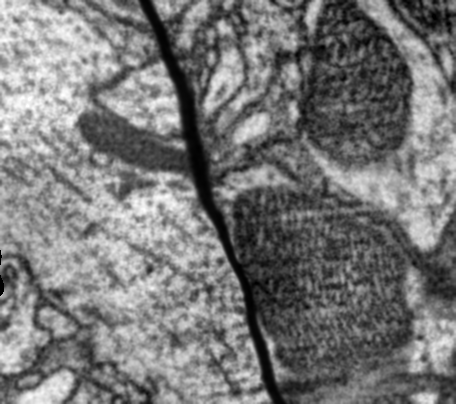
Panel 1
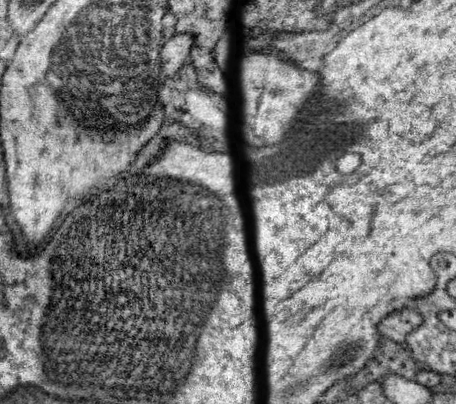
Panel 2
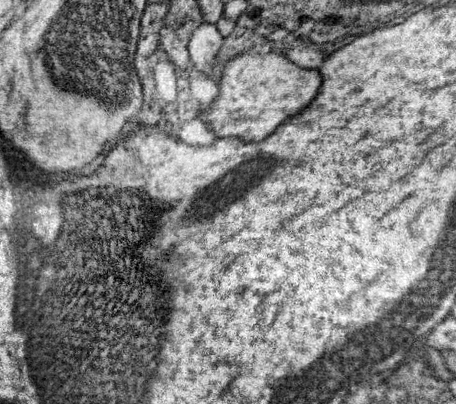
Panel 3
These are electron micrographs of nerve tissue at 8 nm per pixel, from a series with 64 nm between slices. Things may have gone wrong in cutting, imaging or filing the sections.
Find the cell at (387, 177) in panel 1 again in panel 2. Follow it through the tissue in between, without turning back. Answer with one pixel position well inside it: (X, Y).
(81, 100)

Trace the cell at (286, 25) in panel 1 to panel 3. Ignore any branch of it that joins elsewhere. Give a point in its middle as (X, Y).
(183, 18)

